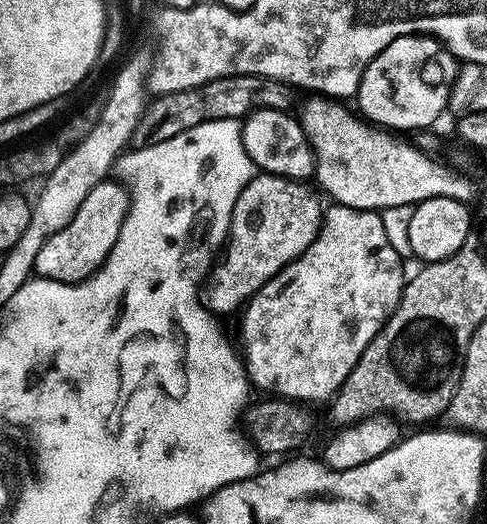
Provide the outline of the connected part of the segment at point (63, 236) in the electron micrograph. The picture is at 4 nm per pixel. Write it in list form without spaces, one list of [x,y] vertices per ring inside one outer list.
[[[110,182],[96,184],[68,225],[44,241],[36,256],[35,276],[61,283],[84,283],[86,278],[100,270],[116,245],[116,237],[120,237],[120,227],[124,225],[124,217],[130,208],[130,192],[127,188],[121,182]]]

